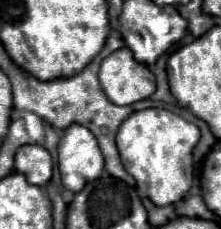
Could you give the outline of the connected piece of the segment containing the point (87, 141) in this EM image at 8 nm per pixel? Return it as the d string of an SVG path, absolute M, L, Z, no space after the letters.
M83 125L65 129L59 141L59 171L63 187L81 191L85 183L99 179L103 173L103 155L93 133Z

